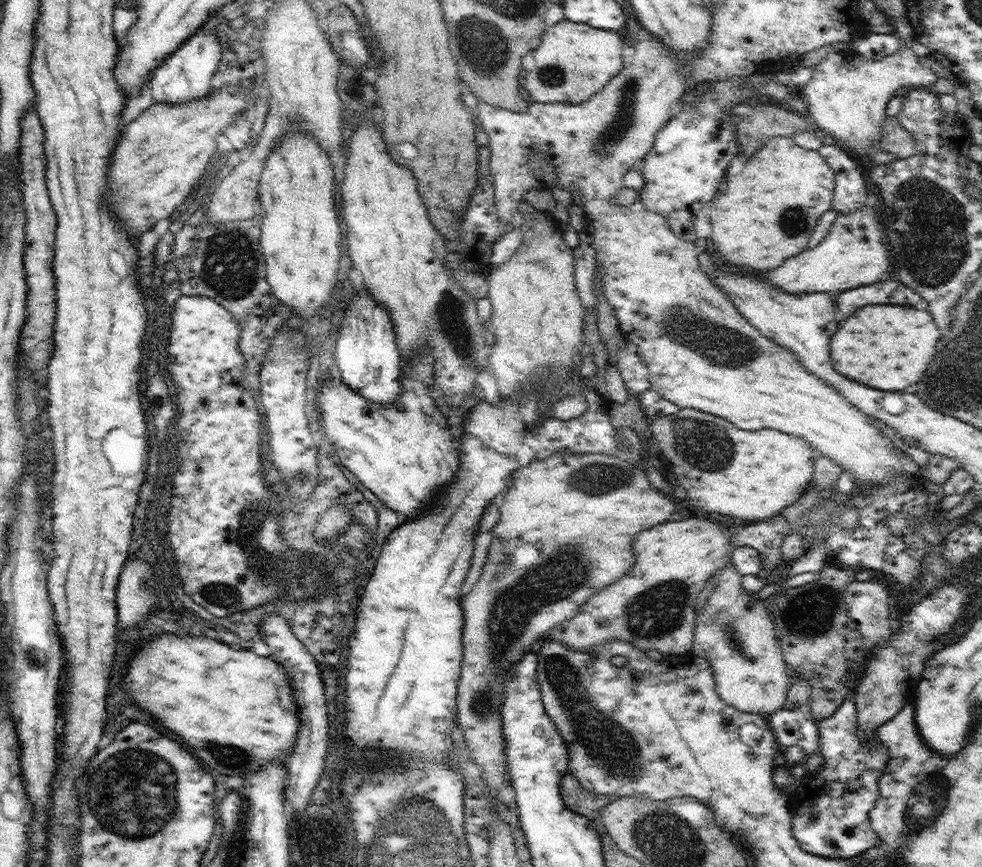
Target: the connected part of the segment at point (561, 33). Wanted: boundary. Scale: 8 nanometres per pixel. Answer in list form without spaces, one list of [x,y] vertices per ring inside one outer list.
[[[562,20],[546,29],[546,32],[540,38],[542,41],[534,52],[536,68],[532,68],[530,72],[524,72],[522,75],[522,87],[530,93],[533,101],[580,104],[603,90],[612,81],[612,78],[623,70],[622,49],[627,41],[621,32]]]

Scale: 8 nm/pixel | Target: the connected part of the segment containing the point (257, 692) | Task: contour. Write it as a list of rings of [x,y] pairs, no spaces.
[[[162,634],[150,638],[136,650],[124,668],[124,688],[142,710],[156,716],[156,720],[182,736],[182,742],[202,760],[206,766],[226,776],[238,776],[260,772],[274,759],[285,760],[294,748],[298,734],[298,712],[292,698],[292,686],[285,668],[272,658],[256,656],[248,650],[232,650],[212,638],[190,636],[190,640]]]

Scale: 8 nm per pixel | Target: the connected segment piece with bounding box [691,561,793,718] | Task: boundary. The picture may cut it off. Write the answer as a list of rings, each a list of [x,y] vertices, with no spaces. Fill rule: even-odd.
[[[730,561],[721,574],[713,578],[715,591],[695,618],[691,651],[711,664],[716,690],[724,702],[742,712],[766,718],[784,706],[793,679],[784,662],[780,641],[774,633],[771,598],[752,601],[754,593],[742,588],[742,576]]]

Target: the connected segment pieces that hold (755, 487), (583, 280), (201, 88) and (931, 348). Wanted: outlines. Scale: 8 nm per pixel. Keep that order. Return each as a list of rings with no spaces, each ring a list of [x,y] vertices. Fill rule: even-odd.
[[[694,408],[655,418],[650,428],[660,456],[670,464],[668,472],[688,492],[690,504],[710,512],[744,521],[772,518],[800,501],[813,480],[817,453],[802,437],[774,429],[744,430]]]
[[[583,217],[584,226],[579,232],[579,245],[573,249],[575,258],[575,279],[577,294],[584,308],[595,308],[597,301],[594,291],[594,277],[597,268],[596,251],[593,247],[593,234],[590,232],[590,223]]]
[[[206,25],[200,29],[188,41],[170,54],[158,69],[152,71],[150,76],[150,92],[155,104],[159,102],[169,102],[169,104],[185,104],[191,100],[199,100],[203,96],[210,94],[212,90],[212,79],[218,71],[219,62],[222,58],[222,47],[216,39],[216,33],[212,30],[206,31]]]
[[[864,306],[852,318],[840,324],[840,330],[832,338],[832,362],[836,372],[864,382],[866,386],[889,391],[910,391],[910,384],[916,384],[924,376],[924,368],[932,362],[936,354],[936,342],[940,340],[940,330],[926,310],[914,310],[908,306]]]

